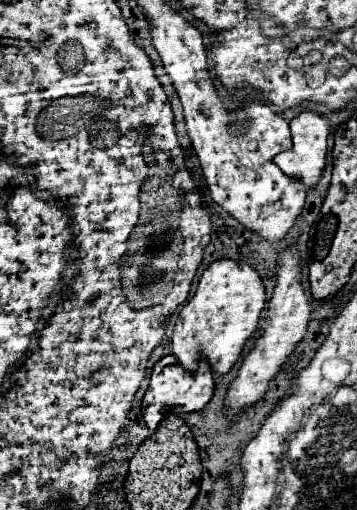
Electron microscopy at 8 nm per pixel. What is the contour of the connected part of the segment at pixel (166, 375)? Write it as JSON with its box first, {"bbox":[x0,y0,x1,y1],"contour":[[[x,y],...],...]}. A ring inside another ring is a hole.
{"bbox":[142,356,214,430],"contour":[[[164,356],[152,370],[152,378],[150,378],[150,386],[144,394],[142,400],[142,414],[146,420],[146,426],[150,430],[154,430],[166,412],[178,410],[178,414],[190,414],[190,412],[200,412],[212,398],[214,394],[214,380],[210,374],[208,364],[202,360],[200,368],[196,374],[190,374],[182,368],[182,364],[174,358],[174,356]]]}

